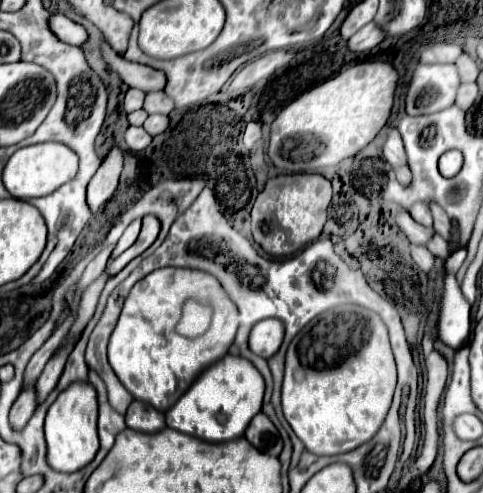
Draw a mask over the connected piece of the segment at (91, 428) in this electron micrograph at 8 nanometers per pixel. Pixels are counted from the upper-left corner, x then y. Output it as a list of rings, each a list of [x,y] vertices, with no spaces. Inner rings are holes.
[[[72,383],[58,399],[50,405],[46,413],[44,433],[46,433],[46,455],[48,465],[60,473],[74,473],[86,467],[98,451],[98,433],[96,433],[98,403],[96,391],[90,383]]]

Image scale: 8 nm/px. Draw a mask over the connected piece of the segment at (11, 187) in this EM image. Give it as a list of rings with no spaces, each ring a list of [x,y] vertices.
[[[36,143],[18,149],[4,167],[4,187],[14,199],[34,199],[56,191],[62,183],[68,183],[78,171],[78,157],[62,143]]]

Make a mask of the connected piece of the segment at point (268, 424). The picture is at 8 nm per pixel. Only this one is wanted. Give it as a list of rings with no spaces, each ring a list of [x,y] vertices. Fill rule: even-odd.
[[[258,413],[258,415],[250,421],[244,437],[246,437],[248,443],[254,445],[258,451],[268,453],[268,455],[272,455],[272,457],[276,457],[276,455],[282,451],[282,441],[280,441],[280,437],[278,437],[278,433],[276,433],[276,427],[272,425],[272,421],[270,421],[264,413]]]

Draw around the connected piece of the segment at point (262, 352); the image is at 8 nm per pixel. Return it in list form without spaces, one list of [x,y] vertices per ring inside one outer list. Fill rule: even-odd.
[[[262,319],[250,331],[248,345],[256,355],[268,359],[278,351],[282,339],[284,339],[284,325],[278,319]]]

